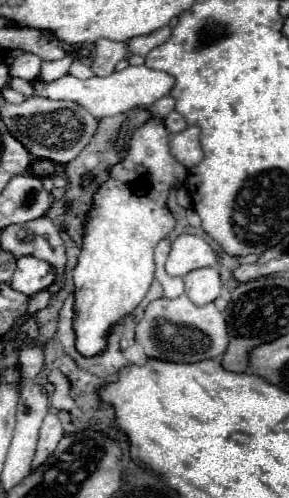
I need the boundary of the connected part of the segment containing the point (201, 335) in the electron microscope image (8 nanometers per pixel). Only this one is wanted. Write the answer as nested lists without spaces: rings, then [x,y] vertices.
[[[183,294],[175,300],[157,298],[153,300],[135,328],[135,342],[143,346],[147,358],[157,358],[165,362],[199,362],[209,358],[221,358],[227,350],[227,322],[215,304],[195,306]]]

